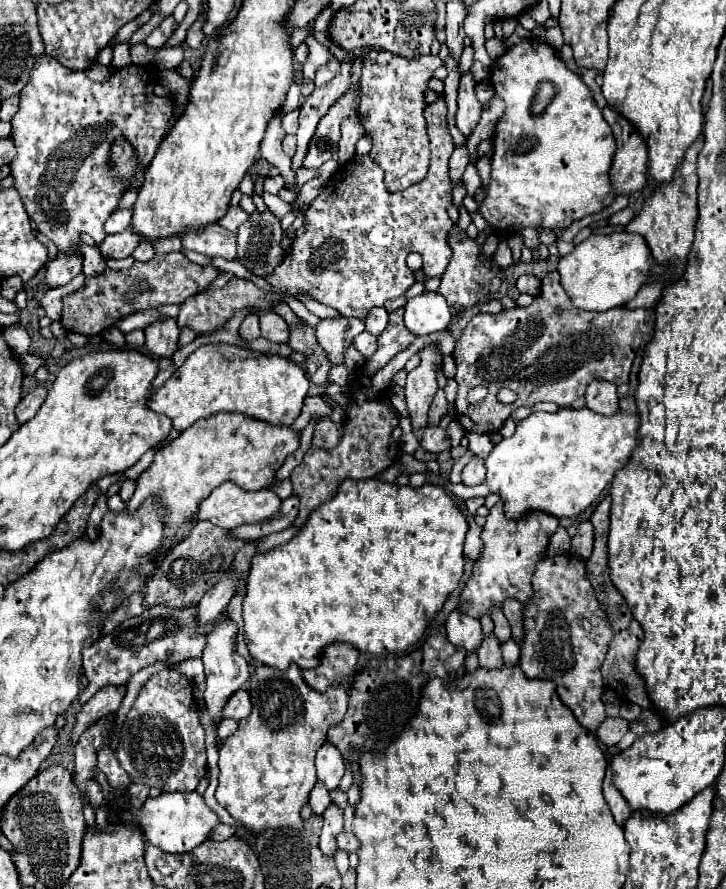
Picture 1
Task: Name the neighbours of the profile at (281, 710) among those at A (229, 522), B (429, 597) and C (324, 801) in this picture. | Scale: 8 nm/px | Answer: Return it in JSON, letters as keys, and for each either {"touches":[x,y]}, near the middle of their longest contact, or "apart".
{"A":"apart","B":{"touches":[277,668]},"C":{"touches":[310,792]}}

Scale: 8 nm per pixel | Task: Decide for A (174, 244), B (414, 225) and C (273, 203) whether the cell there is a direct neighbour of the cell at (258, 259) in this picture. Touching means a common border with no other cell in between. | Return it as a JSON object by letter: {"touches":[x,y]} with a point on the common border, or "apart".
{"A":"apart","B":{"touches":[275,266]},"C":{"touches":[273,214]}}

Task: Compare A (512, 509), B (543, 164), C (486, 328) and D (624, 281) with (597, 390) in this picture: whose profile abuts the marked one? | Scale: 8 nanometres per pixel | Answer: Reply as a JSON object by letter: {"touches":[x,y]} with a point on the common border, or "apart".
{"A":{"touches":[601,414]},"B":"apart","C":{"touches":[601,379]},"D":"apart"}

